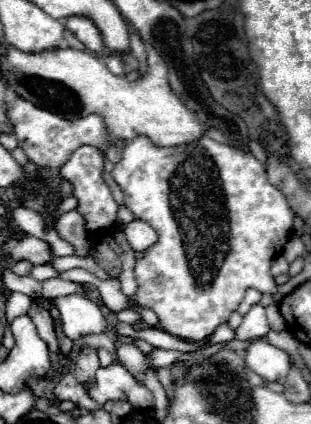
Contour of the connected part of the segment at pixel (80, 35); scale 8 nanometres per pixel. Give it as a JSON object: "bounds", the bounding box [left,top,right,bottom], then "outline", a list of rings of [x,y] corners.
{"bounds":[66,16,104,52],"outline":[[[70,16],[70,18],[66,18],[66,28],[68,28],[90,52],[102,52],[102,50],[104,50],[102,34],[100,34],[100,30],[92,24],[92,20],[80,18],[80,16]]]}

